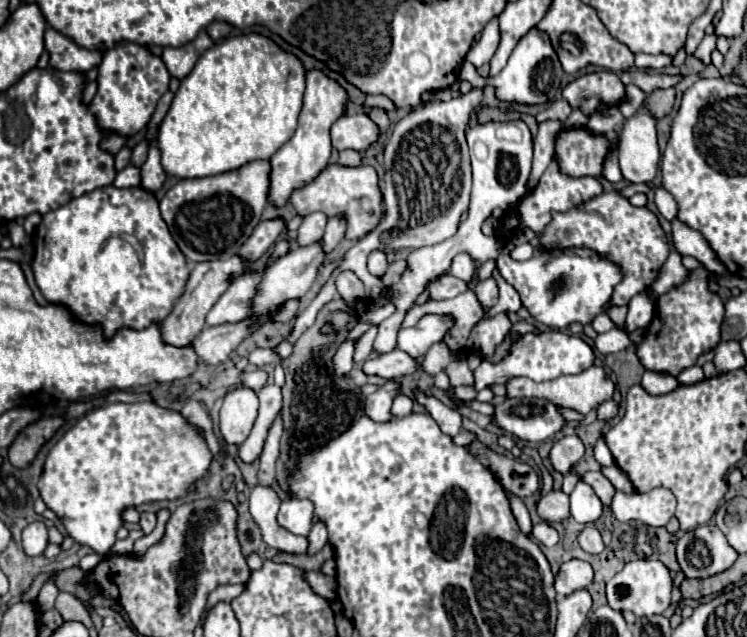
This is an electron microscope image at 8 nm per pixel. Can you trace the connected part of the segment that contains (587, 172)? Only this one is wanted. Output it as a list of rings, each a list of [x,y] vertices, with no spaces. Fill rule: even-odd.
[[[586,128],[564,130],[556,138],[556,160],[568,176],[602,176],[602,164],[610,150],[608,140]]]

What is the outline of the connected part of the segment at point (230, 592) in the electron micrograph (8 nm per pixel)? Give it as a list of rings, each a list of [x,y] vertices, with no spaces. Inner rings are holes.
[[[226,584],[226,586],[218,586],[214,592],[210,592],[208,602],[206,602],[206,608],[204,608],[204,614],[202,614],[202,620],[206,618],[206,612],[210,612],[210,608],[214,604],[218,604],[218,602],[232,602],[242,590],[244,590],[242,584],[234,584],[234,586]]]

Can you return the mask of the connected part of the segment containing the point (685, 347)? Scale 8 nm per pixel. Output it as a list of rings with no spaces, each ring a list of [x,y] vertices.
[[[704,266],[688,270],[682,284],[658,296],[660,314],[654,314],[642,342],[636,346],[638,360],[646,370],[678,376],[682,370],[694,366],[700,354],[706,354],[718,346],[720,326],[724,320],[724,300],[716,292],[710,292],[710,276],[712,272]]]

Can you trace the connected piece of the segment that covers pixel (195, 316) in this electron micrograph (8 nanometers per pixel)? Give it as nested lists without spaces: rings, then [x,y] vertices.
[[[232,256],[228,260],[216,260],[216,262],[206,262],[206,264],[194,264],[188,284],[186,284],[186,292],[182,294],[182,298],[176,302],[172,314],[162,320],[160,324],[160,334],[162,334],[162,342],[170,344],[170,346],[190,346],[192,340],[198,336],[198,332],[202,332],[204,328],[204,318],[206,312],[216,304],[216,300],[224,294],[224,290],[230,286],[230,282],[240,276],[246,270],[246,262],[238,256]]]

